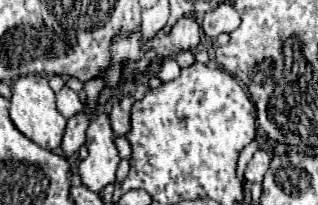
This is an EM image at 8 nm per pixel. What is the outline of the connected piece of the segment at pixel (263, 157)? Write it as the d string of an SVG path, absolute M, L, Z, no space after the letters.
M258 150L256 154L254 154L254 158L248 162L248 166L246 166L246 180L250 180L250 182L262 182L262 178L264 178L264 174L266 174L266 170L268 170L268 164L270 164L270 154L268 152L264 152L264 150Z

